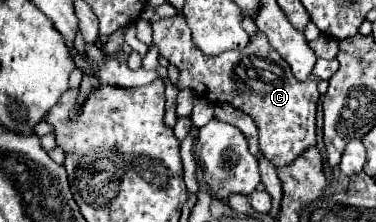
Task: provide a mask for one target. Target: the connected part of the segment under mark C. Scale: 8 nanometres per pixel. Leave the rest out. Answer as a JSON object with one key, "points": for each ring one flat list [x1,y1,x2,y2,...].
{"points":[[184,16,160,18,150,22,154,32,154,44,160,54,180,70,178,90,190,88,200,98,206,98,214,106,232,104,244,114,252,116,260,130,260,150,274,166,294,162,302,150,316,144,316,106,320,92,314,80,296,80,290,74,290,66,282,62,262,32,250,40,244,50,228,50,218,56,204,56,192,42]]}

